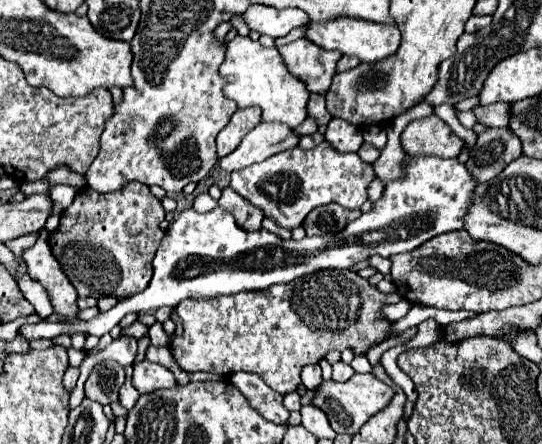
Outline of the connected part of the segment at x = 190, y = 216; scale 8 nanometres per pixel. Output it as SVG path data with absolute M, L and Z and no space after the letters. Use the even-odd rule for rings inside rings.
M406 156L404 158L404 176L398 180L390 180L384 184L384 194L372 204L372 210L368 214L362 214L360 218L352 220L340 234L328 234L328 236L304 236L302 240L282 240L278 234L268 232L264 228L248 232L244 228L240 228L236 224L236 220L232 218L232 214L228 214L224 208L216 206L210 212L196 212L196 210L184 210L166 230L166 236L162 238L156 256L154 256L154 276L150 280L150 288L146 288L142 294L130 296L130 298L122 298L118 300L118 304L108 310L102 312L98 316L94 316L88 322L38 322L38 324L22 324L18 328L18 336L22 336L24 340L32 342L32 340L40 340L40 338L48 338L54 340L60 334L90 334L90 336L104 336L106 332L110 332L124 314L128 312L146 312L146 310L158 310L160 306L178 306L178 302L186 300L186 298L210 298L210 296L220 296L220 294L238 294L242 290L266 290L272 284L280 284L280 282L290 282L294 278L300 278L304 274L312 274L318 270L326 270L326 268L346 268L350 270L354 264L370 258L370 256L382 256L382 258L390 258L394 254L400 252L412 252L414 248L418 248L420 244L424 244L426 240L444 234L444 232L452 232L452 230L462 230L464 228L464 216L468 214L468 208L472 206L472 194L476 188L476 180L472 178L472 174L468 174L466 164L458 162L458 158L436 158L436 156Z

